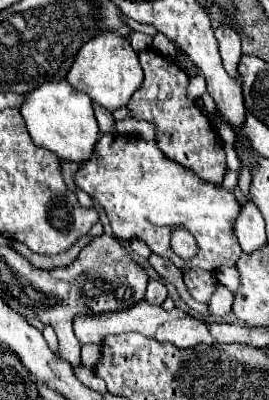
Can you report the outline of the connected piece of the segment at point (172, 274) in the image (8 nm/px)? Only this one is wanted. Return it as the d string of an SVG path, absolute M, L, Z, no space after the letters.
M149 255L149 265L157 271L157 275L163 279L163 283L171 283L175 289L177 289L177 293L179 293L179 297L191 307L191 309L195 309L197 313L201 313L201 315L207 315L209 313L209 307L205 305L205 303L199 303L199 301L195 301L191 295L189 295L189 291L187 291L187 287L185 287L185 283L183 283L183 273L171 263L171 261L167 261L167 259L161 259L161 257L157 257L157 255Z

